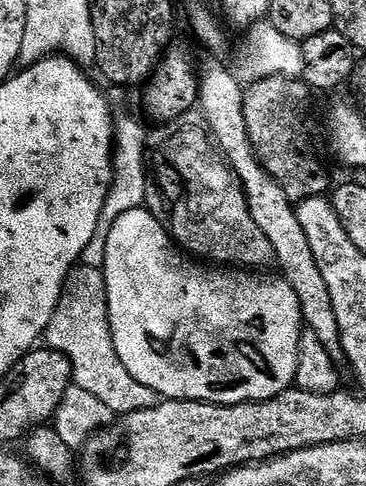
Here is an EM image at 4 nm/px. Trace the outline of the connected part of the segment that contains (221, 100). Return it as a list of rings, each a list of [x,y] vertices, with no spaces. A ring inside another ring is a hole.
[[[209,62],[205,66],[205,71],[203,69],[200,71],[200,113],[218,149],[229,161],[230,168],[241,182],[241,187],[245,189],[245,199],[249,205],[251,220],[255,220],[255,224],[259,224],[259,229],[263,231],[263,236],[271,240],[276,265],[281,265],[280,277],[284,278],[287,284],[291,284],[295,296],[299,296],[299,308],[304,325],[311,332],[315,332],[315,336],[319,336],[323,348],[327,348],[333,362],[344,363],[346,359],[343,344],[340,342],[339,321],[336,320],[327,283],[319,272],[314,253],[311,252],[310,241],[307,240],[307,235],[299,224],[295,203],[263,168],[251,140],[248,139],[247,125],[244,120],[244,94],[242,84],[238,82],[228,65],[225,67],[217,62]]]

